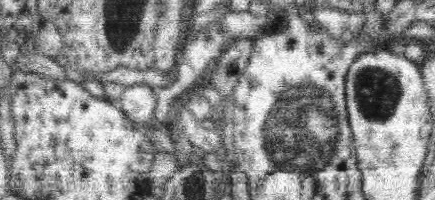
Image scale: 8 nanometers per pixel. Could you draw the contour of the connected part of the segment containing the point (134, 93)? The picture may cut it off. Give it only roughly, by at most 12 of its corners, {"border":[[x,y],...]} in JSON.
{"border":[[126,86],[117,104],[132,123],[148,123],[157,97]]}

